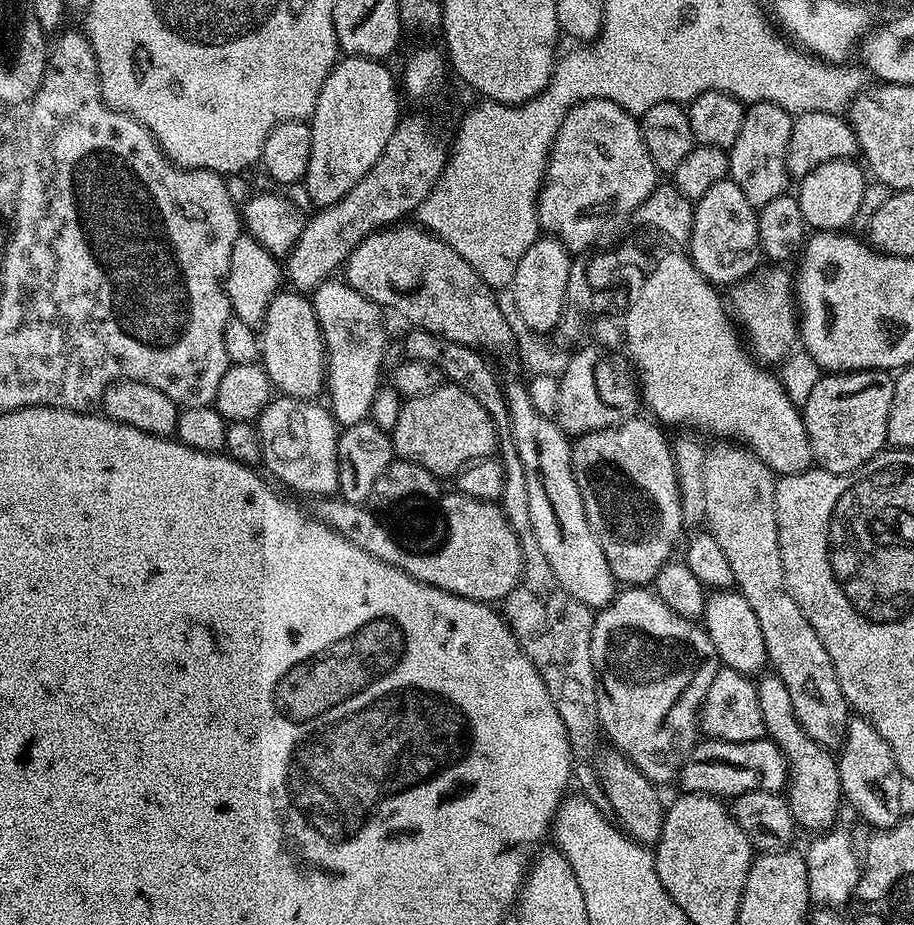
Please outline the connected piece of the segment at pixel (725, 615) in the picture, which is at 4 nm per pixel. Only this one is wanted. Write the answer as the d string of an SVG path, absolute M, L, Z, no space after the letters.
M739 590L713 591L704 601L702 627L710 642L714 642L714 650L718 650L718 658L723 667L738 670L749 678L759 677L769 667L762 626L758 626L758 618L754 610L750 610L750 602L746 602Z

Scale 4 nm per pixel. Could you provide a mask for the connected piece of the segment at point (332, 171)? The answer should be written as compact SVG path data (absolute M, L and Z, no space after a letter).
M349 56L337 59L336 65L324 80L316 99L316 109L310 117L312 145L308 169L302 188L308 191L316 206L338 202L382 158L390 134L394 134L402 119L400 100L396 97L398 80L392 77L387 63L371 60L369 56Z

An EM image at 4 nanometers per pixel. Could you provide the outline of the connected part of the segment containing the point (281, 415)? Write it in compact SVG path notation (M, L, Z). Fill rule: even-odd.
M277 395L268 401L255 425L262 442L262 464L268 467L267 475L273 481L281 480L296 492L305 492L311 498L323 498L336 496L340 491L338 438L341 429L336 428L337 417L325 405L324 409L316 403L320 402Z

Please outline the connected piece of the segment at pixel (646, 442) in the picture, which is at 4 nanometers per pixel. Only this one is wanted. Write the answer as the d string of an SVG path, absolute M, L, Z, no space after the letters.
M633 418L627 420L625 424L616 424L613 428L603 428L588 432L585 436L575 437L572 446L572 473L578 482L578 490L582 494L582 506L586 510L586 518L590 522L590 530L598 538L598 546L602 546L602 554L606 554L606 562L610 562L612 576L624 586L648 586L653 583L662 570L662 566L673 559L676 543L680 540L680 527L685 527L686 521L682 518L682 502L680 501L680 491L678 490L678 478L674 470L674 458L672 457L672 445L669 437L663 436L661 425L651 419L640 420Z

